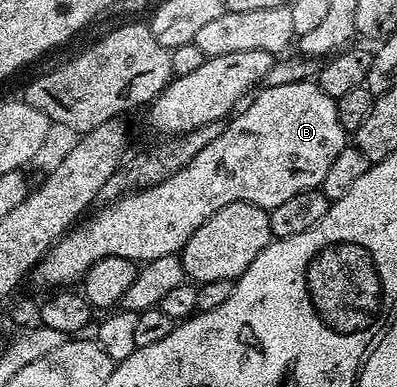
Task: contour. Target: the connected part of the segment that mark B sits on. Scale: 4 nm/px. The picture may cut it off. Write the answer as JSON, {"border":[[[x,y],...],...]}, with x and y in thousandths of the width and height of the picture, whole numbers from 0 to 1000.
{"border":[[[793,207],[705,222],[665,220],[610,276],[612,295],[594,292],[564,323],[557,351],[516,372],[516,382],[506,382],[506,393],[496,393],[496,403],[486,403],[486,413],[476,413],[466,434],[406,465],[401,475],[368,481],[360,491],[335,491],[327,501],[259,527],[270,532],[252,530],[217,571],[171,594],[88,685],[83,721],[98,739],[179,744],[207,731],[224,693],[234,693],[234,682],[244,682],[244,672],[257,667],[305,661],[327,677],[358,682],[395,672],[395,661],[451,656],[476,610],[486,610],[486,599],[496,599],[496,589],[506,589],[506,579],[516,579],[526,558],[577,527],[625,522],[680,548],[698,537],[698,527],[748,506],[748,496],[806,488],[819,465],[819,444],[829,444],[829,424],[839,424],[844,406],[879,367],[877,339],[864,333],[844,269],[846,256],[819,248]]]}

